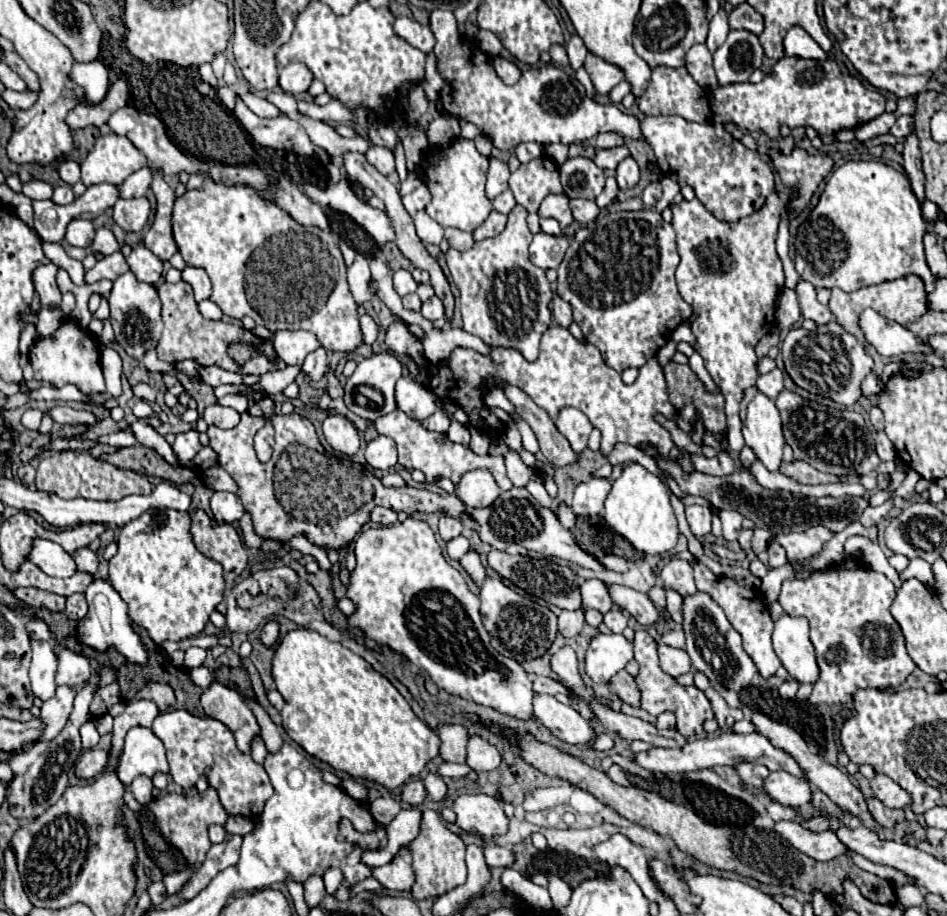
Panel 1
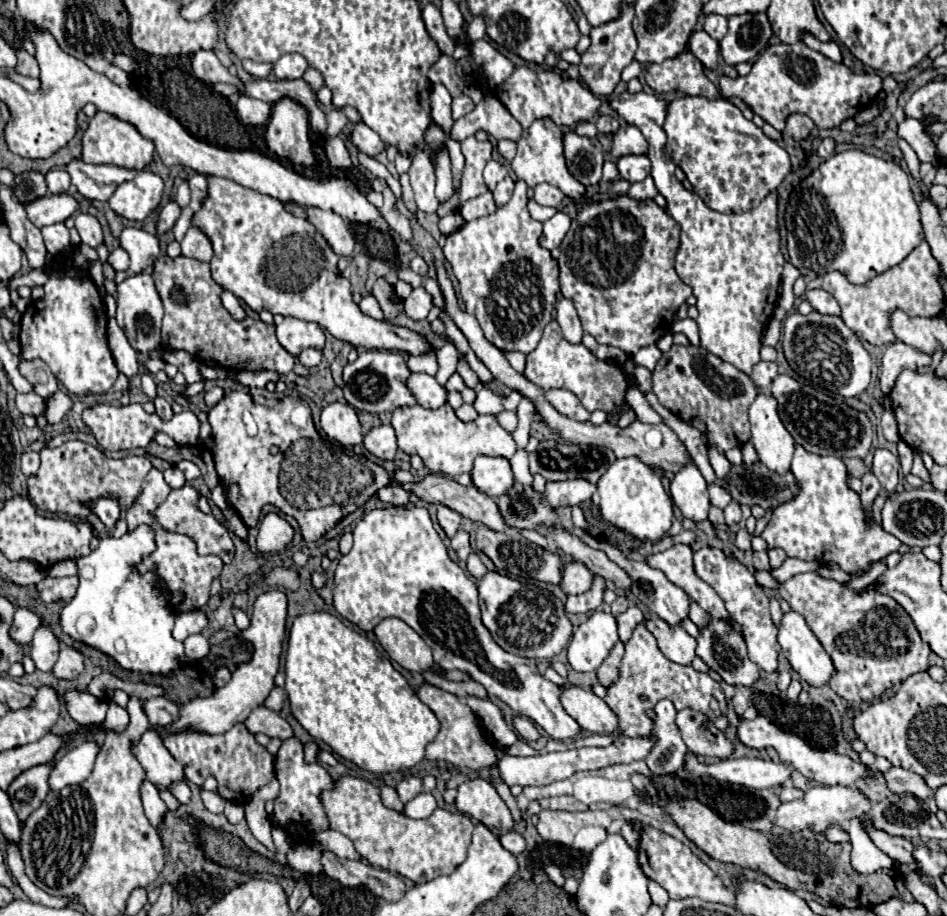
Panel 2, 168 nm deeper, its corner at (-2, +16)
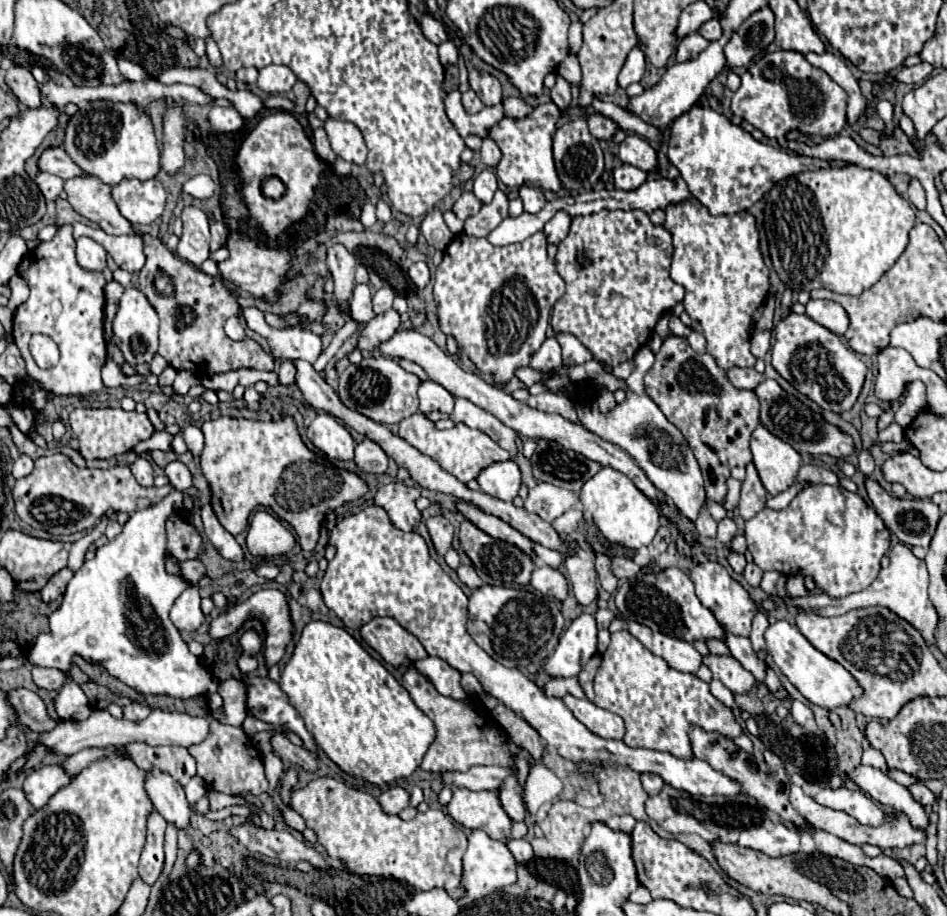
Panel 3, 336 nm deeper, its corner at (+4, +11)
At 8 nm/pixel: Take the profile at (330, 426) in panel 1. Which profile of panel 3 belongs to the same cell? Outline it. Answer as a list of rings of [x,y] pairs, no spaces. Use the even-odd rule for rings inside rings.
[[[320,413],[306,431],[308,439],[318,447],[328,459],[350,461],[354,457],[354,439],[348,429],[328,413]]]

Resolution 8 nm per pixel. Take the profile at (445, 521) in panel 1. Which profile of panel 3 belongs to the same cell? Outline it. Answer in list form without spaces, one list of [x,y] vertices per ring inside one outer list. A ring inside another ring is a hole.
[[[436,515],[436,517],[426,519],[426,527],[430,531],[430,539],[432,539],[438,555],[446,555],[446,551],[450,549],[450,543],[452,543],[452,535],[454,535],[454,527],[450,525],[450,521],[442,515]]]

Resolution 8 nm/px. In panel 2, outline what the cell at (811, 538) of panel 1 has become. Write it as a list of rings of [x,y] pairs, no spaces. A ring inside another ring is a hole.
[[[796,444],[790,470],[800,484],[800,492],[792,502],[782,504],[772,512],[772,518],[762,532],[762,538],[768,542],[768,548],[784,548],[788,556],[800,560],[838,562],[842,570],[856,572],[858,568],[866,568],[870,558],[882,558],[902,546],[896,536],[884,532],[880,526],[866,526],[866,514],[860,506],[860,498],[854,490],[850,490],[846,482],[848,468],[842,458],[816,456]],[[870,534],[874,534],[872,542]]]

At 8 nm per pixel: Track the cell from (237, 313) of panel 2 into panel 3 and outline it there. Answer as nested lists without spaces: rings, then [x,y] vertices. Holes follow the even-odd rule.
[[[230,317],[230,319],[226,321],[226,335],[228,335],[230,339],[234,339],[234,341],[244,341],[244,339],[246,339],[240,317]]]

